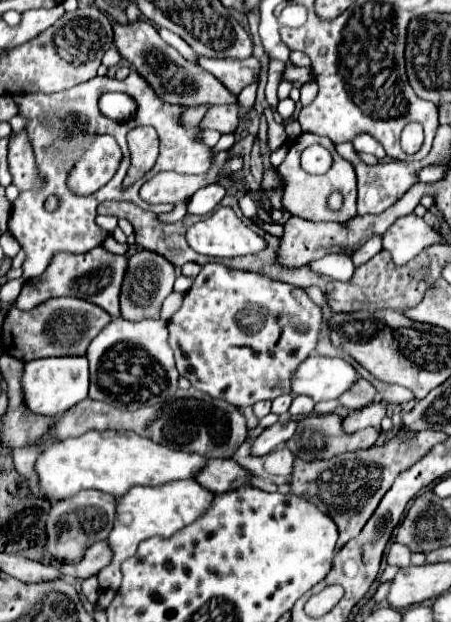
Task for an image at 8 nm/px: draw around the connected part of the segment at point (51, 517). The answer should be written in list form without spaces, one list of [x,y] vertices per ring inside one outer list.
[[[82,490],[76,496],[60,500],[50,508],[48,518],[46,518],[46,550],[58,562],[70,562],[70,564],[78,562],[88,546],[92,546],[94,542],[106,540],[106,536],[110,534],[110,528],[114,524],[114,516],[116,516],[116,498],[110,494],[104,494],[104,492],[98,492],[98,490]]]

